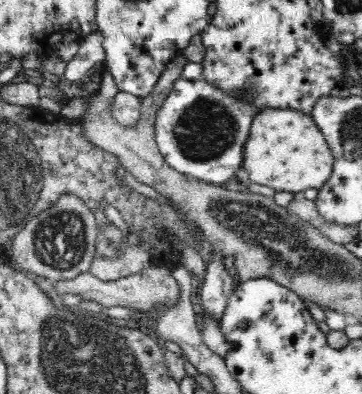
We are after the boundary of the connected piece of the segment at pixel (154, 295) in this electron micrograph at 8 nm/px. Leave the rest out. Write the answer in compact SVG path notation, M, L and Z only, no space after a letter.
M150 267L149 270L140 272L135 276L129 276L117 281L101 281L93 277L91 273L80 275L69 281L57 281L56 289L60 293L77 293L82 299L98 301L101 305L108 308L111 306L123 306L137 311L147 311L154 303L165 302L167 307L174 306L181 295L181 285L175 281L172 271L164 267Z

